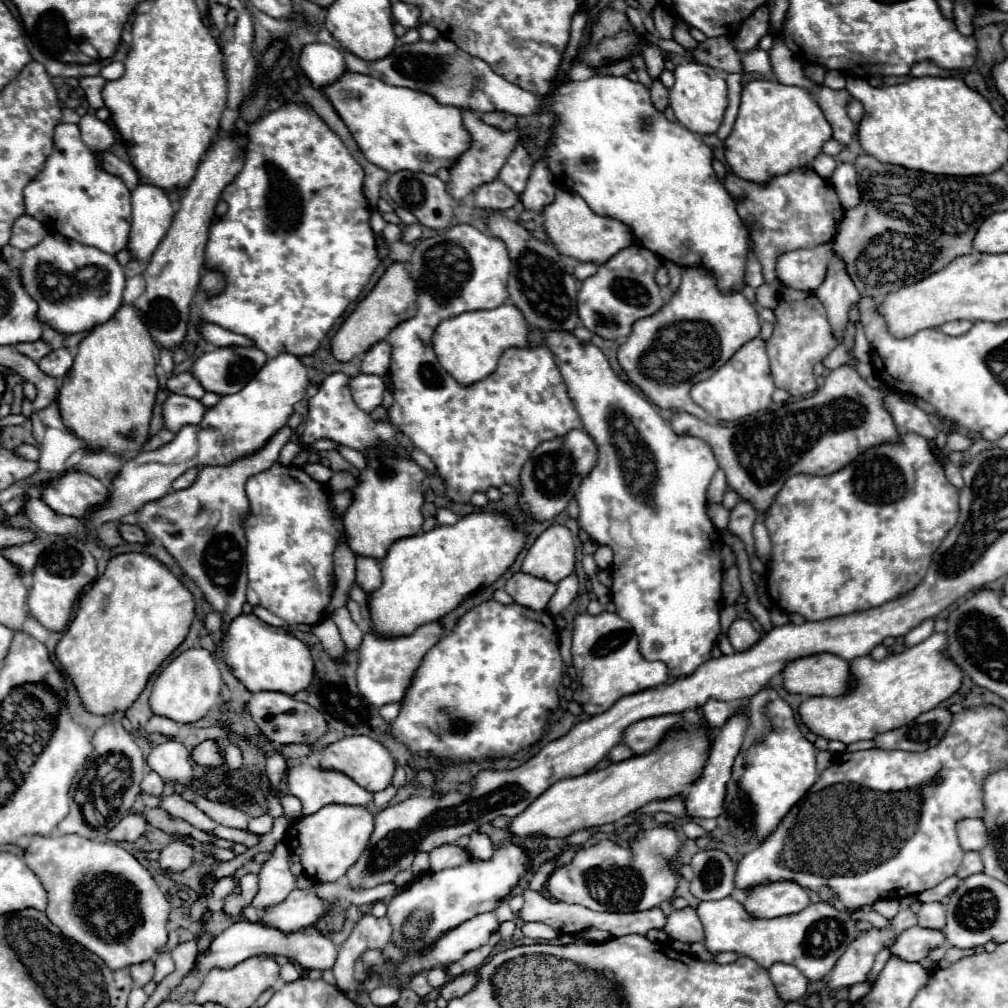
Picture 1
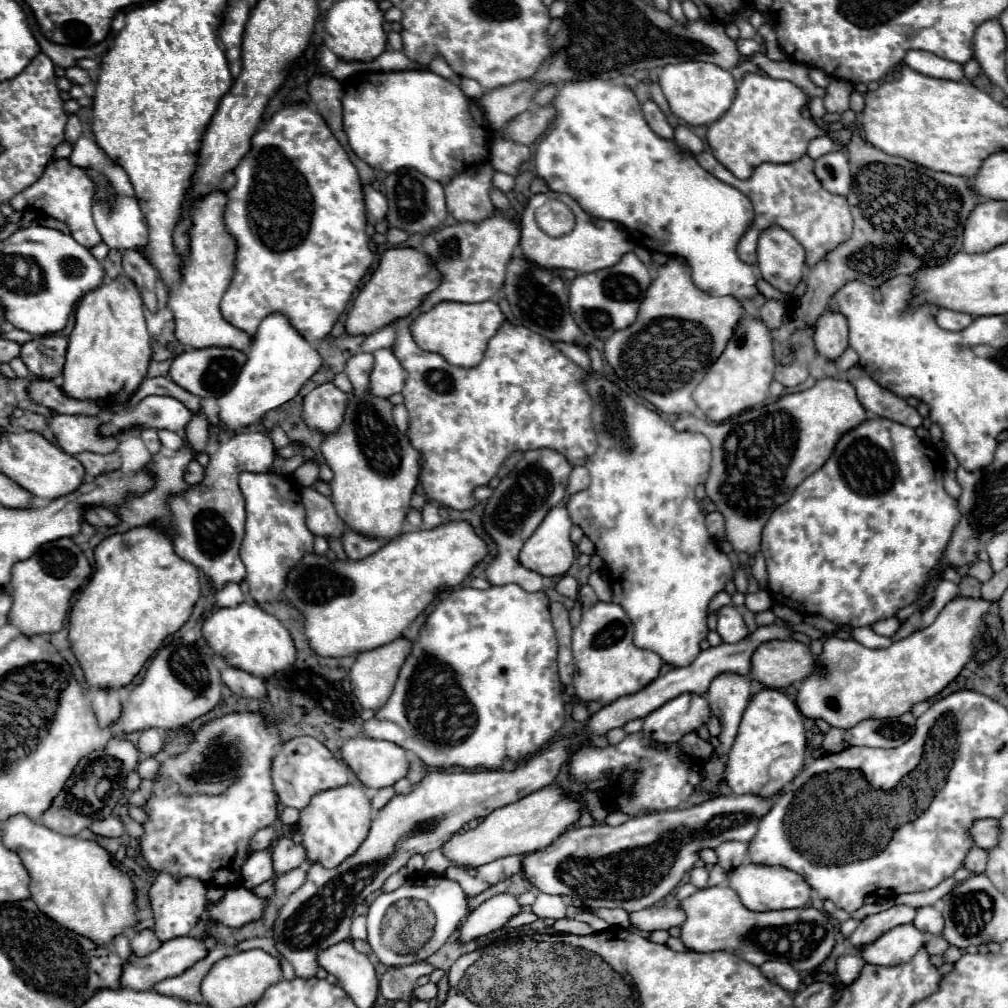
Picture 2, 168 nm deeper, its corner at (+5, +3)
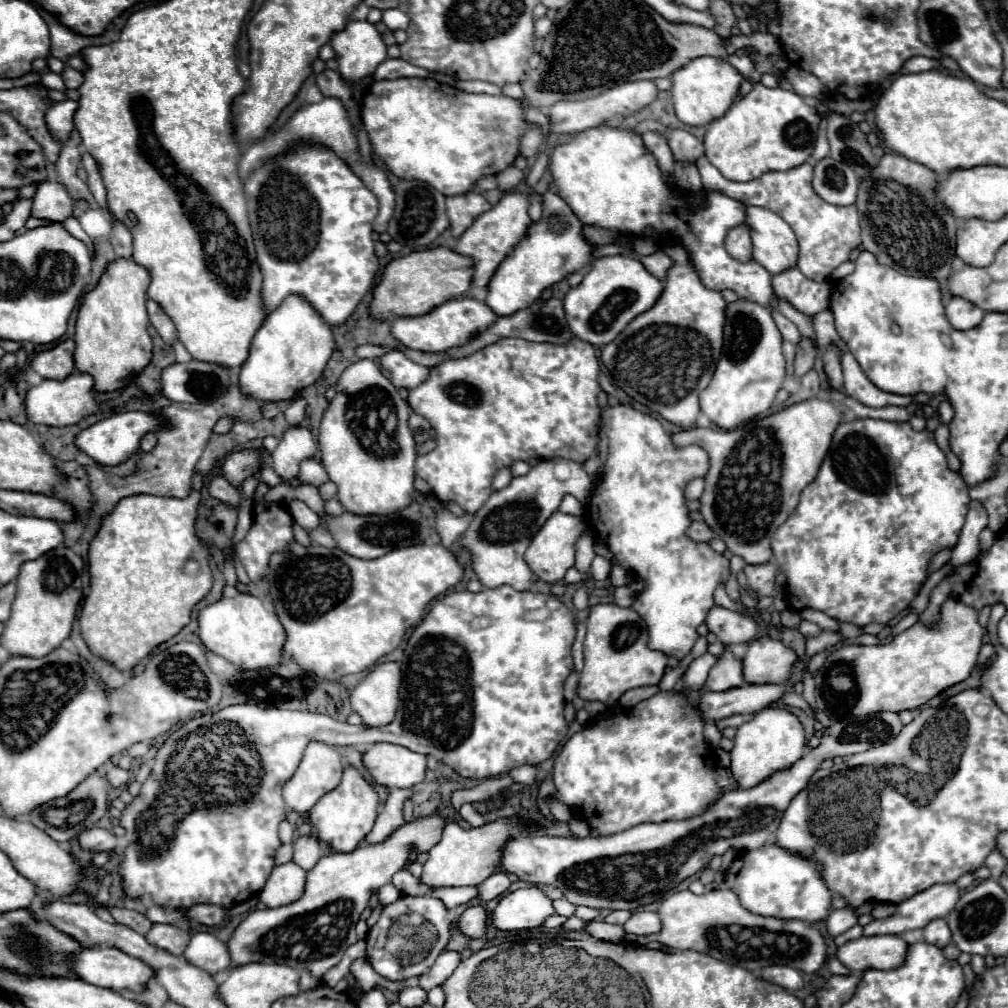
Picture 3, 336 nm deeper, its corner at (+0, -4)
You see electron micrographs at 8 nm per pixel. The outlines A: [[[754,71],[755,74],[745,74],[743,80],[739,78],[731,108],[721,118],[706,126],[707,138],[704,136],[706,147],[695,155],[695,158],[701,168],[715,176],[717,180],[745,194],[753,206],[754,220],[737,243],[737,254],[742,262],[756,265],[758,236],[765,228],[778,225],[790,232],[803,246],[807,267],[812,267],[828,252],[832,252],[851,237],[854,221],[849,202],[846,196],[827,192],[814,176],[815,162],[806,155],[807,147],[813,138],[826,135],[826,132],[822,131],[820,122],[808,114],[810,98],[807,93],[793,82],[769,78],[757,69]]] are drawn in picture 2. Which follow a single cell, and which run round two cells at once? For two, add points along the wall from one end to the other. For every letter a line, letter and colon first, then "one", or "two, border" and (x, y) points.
A: two, border (706, 146), (722, 165), (740, 178), (749, 177), (761, 163), (788, 163), (805, 155)

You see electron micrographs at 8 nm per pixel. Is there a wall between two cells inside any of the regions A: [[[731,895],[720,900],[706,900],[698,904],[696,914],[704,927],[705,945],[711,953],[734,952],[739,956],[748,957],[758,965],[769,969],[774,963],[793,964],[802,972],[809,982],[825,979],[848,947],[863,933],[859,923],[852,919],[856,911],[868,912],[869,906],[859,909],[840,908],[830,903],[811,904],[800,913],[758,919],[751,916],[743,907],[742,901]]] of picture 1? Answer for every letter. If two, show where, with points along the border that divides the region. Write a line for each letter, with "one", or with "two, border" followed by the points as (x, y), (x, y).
A: one

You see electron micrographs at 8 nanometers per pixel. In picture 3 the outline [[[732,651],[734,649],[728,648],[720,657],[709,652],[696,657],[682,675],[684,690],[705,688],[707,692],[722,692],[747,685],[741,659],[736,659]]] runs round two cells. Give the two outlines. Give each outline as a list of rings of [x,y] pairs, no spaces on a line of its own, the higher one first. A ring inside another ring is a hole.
[[[728,648],[719,657],[718,663],[709,671],[705,690],[707,692],[729,691],[730,688],[747,685],[743,678],[743,665],[740,657],[736,659],[734,649]]]
[[[709,652],[696,657],[682,675],[684,690],[700,691],[705,688],[709,671],[711,671],[711,668],[714,667],[718,661],[719,657],[715,657],[715,655]]]

